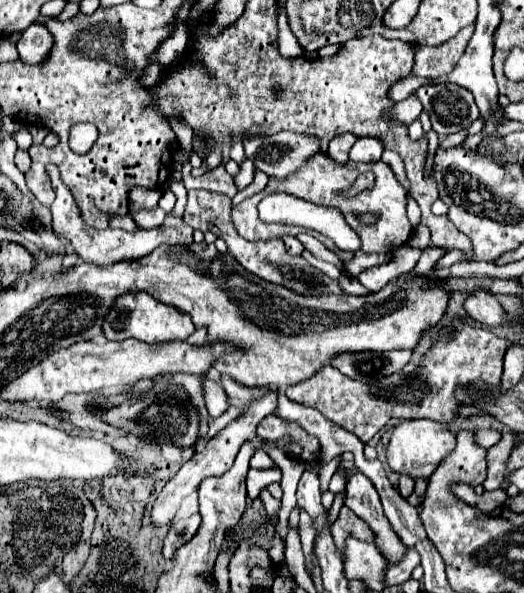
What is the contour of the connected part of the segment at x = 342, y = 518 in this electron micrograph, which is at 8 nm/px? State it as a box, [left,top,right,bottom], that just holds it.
[331,508,375,552]

